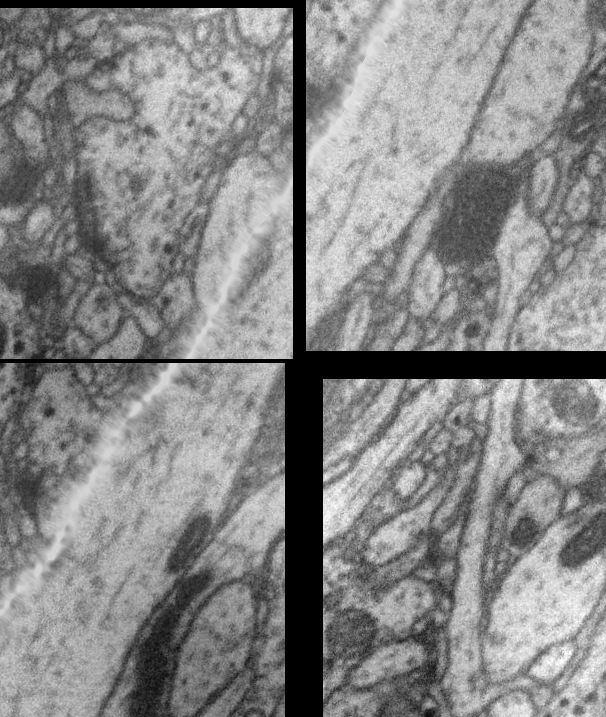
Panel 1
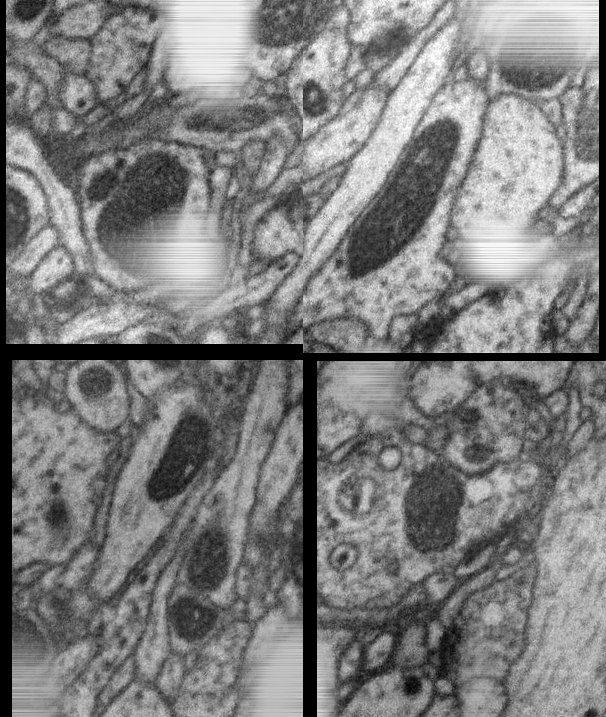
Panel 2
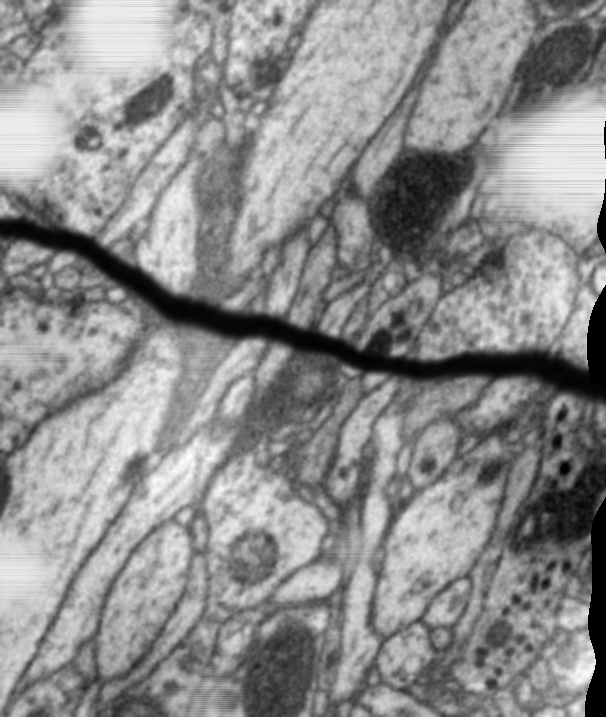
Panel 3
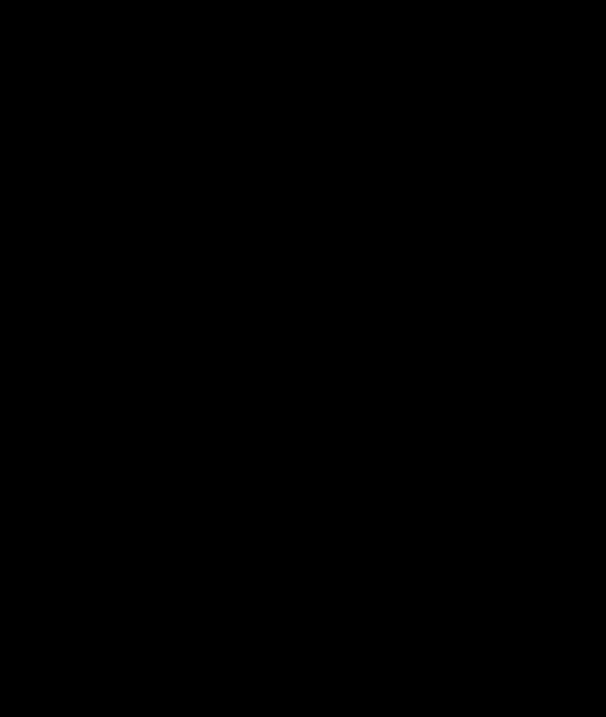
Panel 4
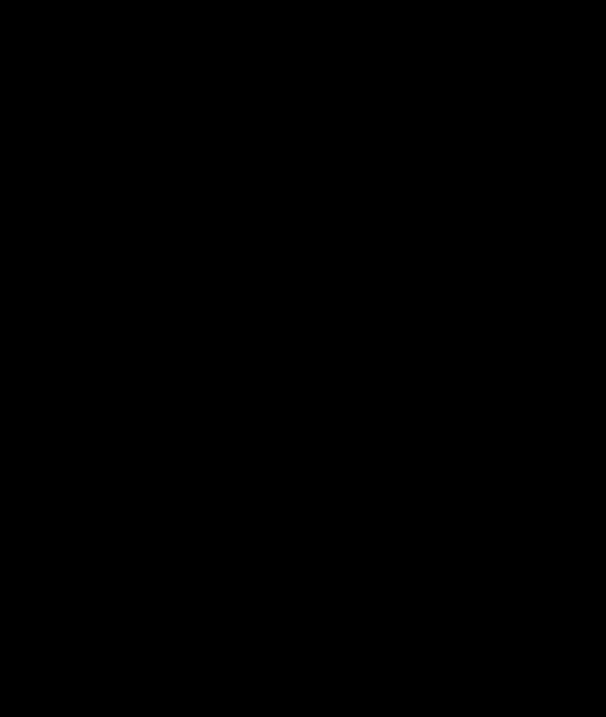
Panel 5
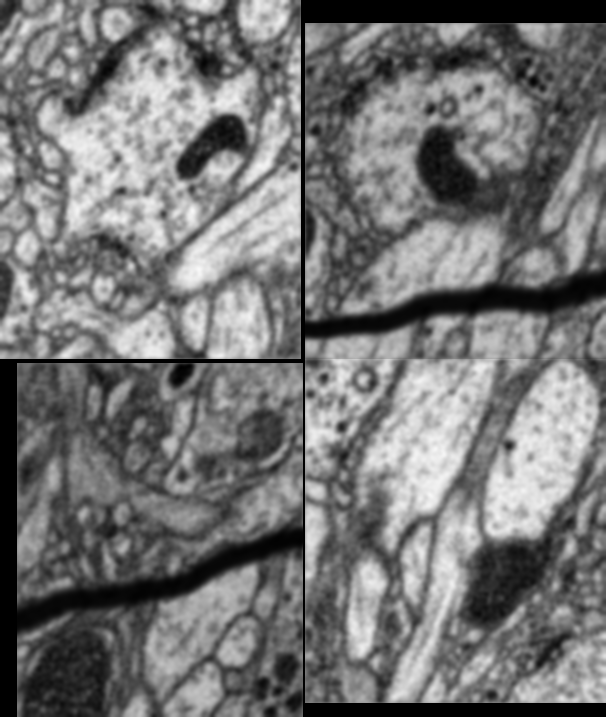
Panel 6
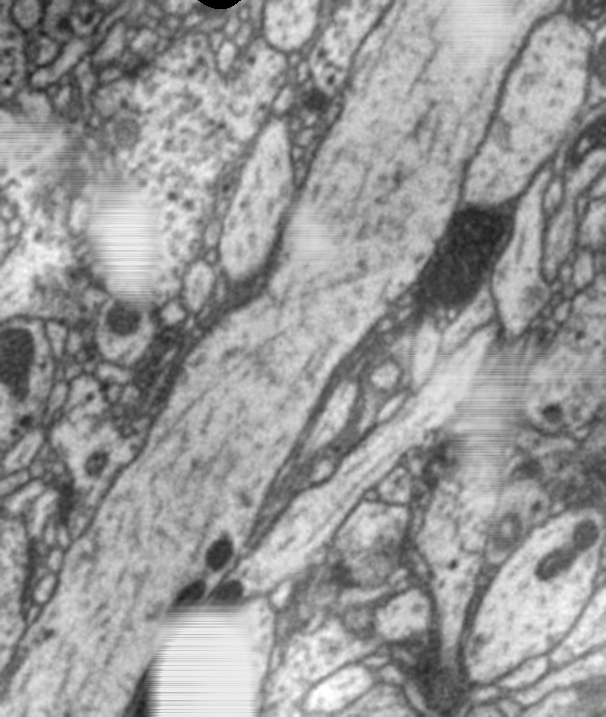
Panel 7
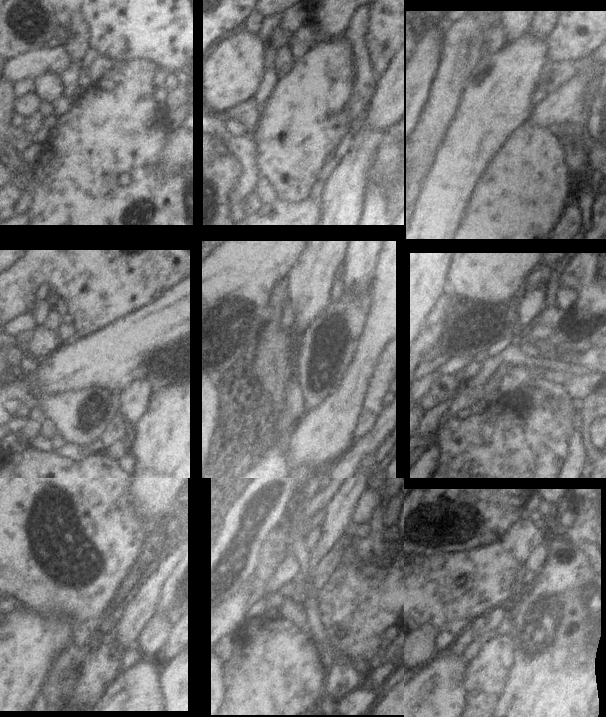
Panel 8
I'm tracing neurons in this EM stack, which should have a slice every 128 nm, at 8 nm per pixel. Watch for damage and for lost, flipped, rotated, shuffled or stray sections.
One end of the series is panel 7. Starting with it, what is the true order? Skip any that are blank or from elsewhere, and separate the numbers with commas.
7, 1, 3, 6, 8, 2

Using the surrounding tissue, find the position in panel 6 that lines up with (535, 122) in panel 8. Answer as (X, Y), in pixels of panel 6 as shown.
(567, 366)

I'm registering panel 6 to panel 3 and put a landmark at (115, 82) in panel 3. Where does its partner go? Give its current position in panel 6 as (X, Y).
(175, 120)

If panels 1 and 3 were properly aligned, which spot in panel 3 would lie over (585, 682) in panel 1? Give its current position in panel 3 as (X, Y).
(483, 622)

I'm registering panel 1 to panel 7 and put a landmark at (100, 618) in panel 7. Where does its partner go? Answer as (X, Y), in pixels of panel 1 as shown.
(83, 591)

